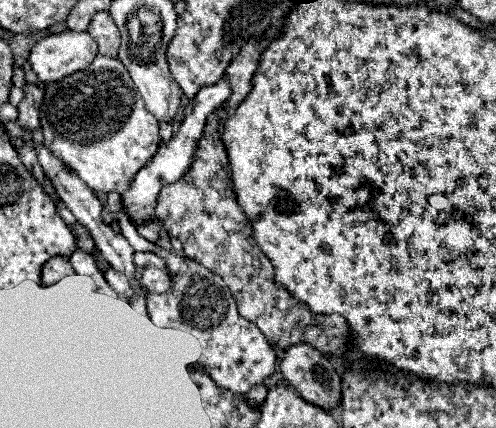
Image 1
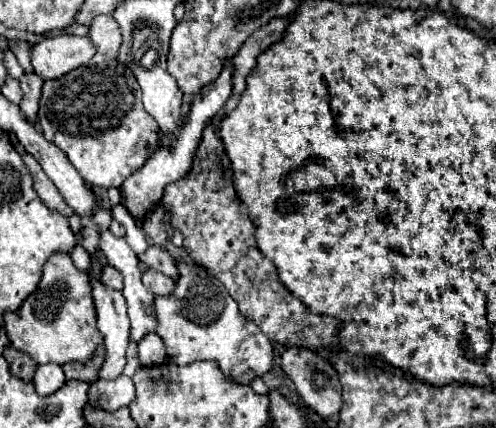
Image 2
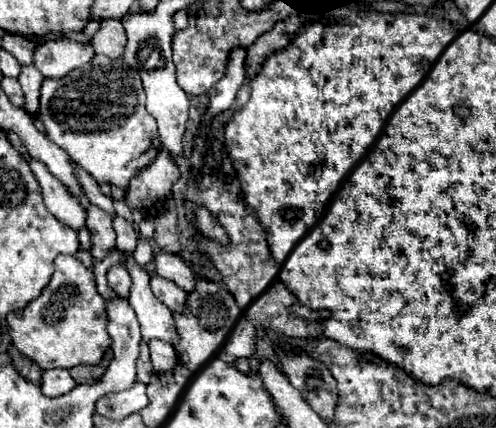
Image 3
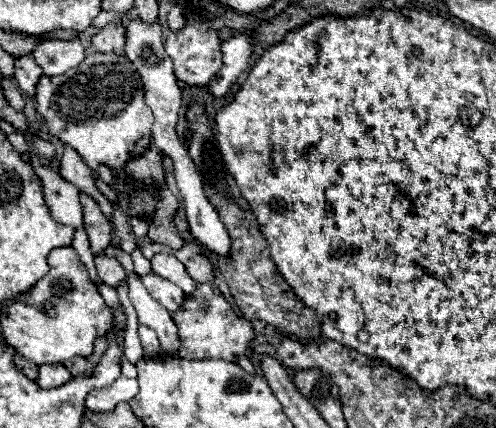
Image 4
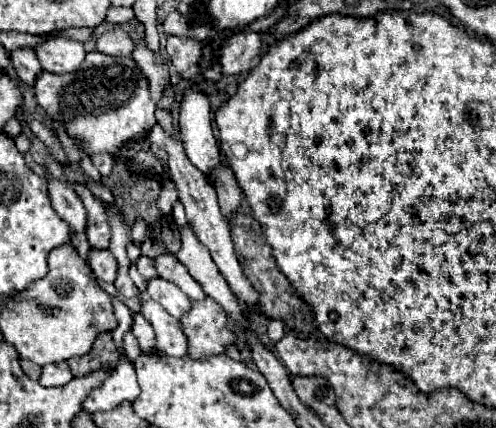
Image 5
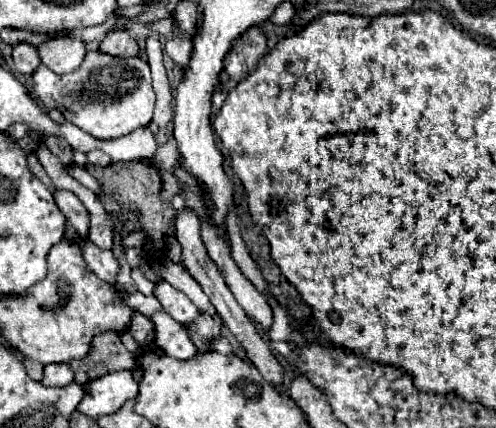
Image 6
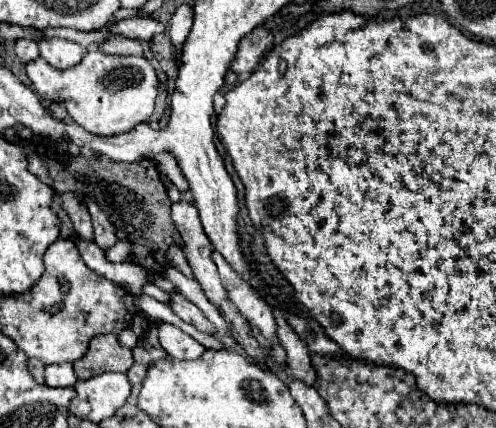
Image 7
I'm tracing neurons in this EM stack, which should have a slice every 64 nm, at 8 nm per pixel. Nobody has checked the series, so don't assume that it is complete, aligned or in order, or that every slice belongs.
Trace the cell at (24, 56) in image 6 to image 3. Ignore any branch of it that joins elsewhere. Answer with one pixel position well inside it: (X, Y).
(31, 80)

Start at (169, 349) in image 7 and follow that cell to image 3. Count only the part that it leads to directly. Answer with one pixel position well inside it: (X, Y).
(156, 321)

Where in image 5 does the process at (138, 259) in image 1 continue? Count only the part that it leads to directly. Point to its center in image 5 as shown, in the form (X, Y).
(168, 267)

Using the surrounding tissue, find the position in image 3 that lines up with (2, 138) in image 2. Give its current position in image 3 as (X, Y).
(5, 140)

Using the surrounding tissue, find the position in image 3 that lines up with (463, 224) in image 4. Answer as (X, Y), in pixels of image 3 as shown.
(457, 219)

